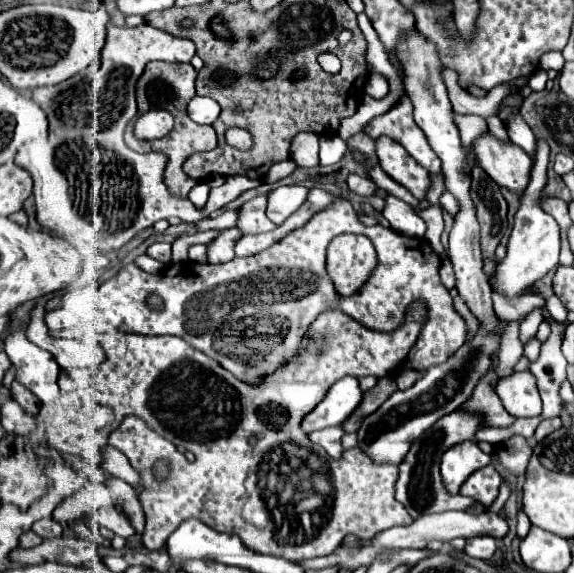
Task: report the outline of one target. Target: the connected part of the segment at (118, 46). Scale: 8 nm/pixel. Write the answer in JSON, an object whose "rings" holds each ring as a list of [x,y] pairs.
{"rings":[[[143,24],[139,28],[119,28],[109,26],[107,28],[107,42],[103,48],[101,66],[97,70],[99,84],[93,92],[93,96],[85,96],[85,88],[77,90],[71,88],[67,92],[67,80],[57,86],[45,86],[33,90],[33,100],[43,108],[49,120],[49,152],[41,152],[43,160],[21,160],[17,156],[17,164],[25,168],[33,178],[33,198],[35,198],[35,210],[37,210],[37,222],[43,230],[61,236],[65,234],[65,218],[79,218],[89,222],[97,230],[95,246],[99,250],[119,250],[123,244],[127,244],[135,234],[141,230],[153,226],[157,220],[177,216],[183,222],[199,222],[201,218],[209,216],[213,210],[227,206],[237,196],[241,196],[245,190],[259,186],[261,182],[245,178],[245,176],[233,176],[225,178],[225,184],[219,188],[211,188],[209,202],[201,210],[197,210],[191,200],[187,198],[175,198],[167,192],[167,186],[163,184],[163,168],[165,168],[165,156],[163,154],[137,154],[125,146],[124,132],[130,122],[136,118],[138,107],[136,102],[136,84],[145,69],[145,64],[151,60],[165,60],[165,62],[191,62],[195,56],[195,46],[187,38],[175,38],[163,30],[157,30],[149,24]]]}

